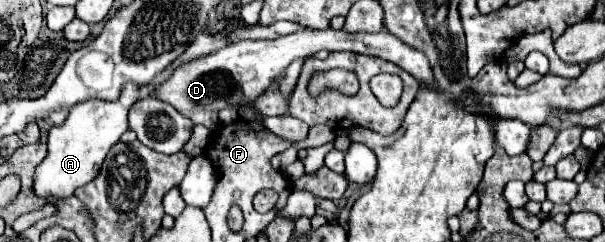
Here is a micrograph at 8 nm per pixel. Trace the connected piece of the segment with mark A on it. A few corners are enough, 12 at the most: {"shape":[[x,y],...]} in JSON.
{"shape":[[143,90],[75,104],[49,130],[35,194],[67,198],[97,176]]}

